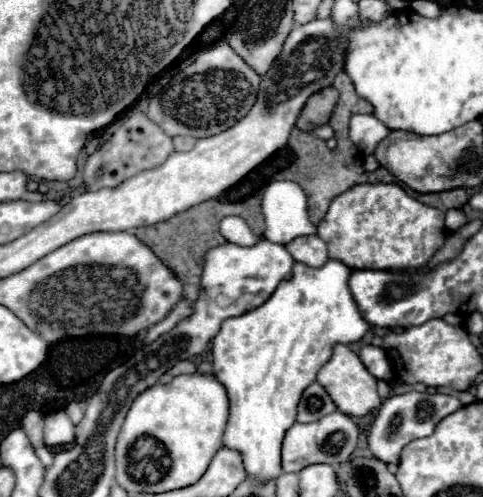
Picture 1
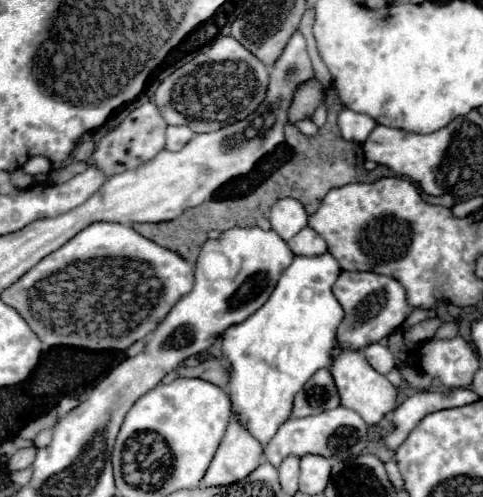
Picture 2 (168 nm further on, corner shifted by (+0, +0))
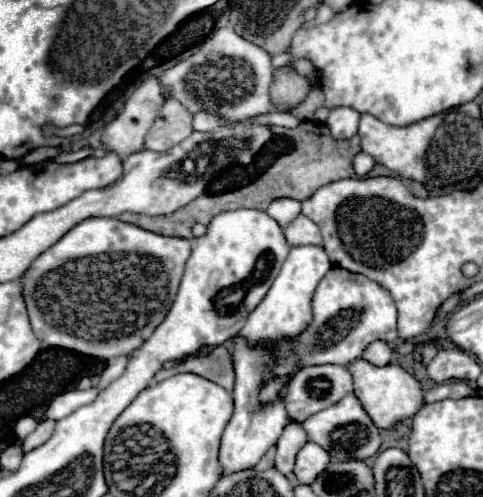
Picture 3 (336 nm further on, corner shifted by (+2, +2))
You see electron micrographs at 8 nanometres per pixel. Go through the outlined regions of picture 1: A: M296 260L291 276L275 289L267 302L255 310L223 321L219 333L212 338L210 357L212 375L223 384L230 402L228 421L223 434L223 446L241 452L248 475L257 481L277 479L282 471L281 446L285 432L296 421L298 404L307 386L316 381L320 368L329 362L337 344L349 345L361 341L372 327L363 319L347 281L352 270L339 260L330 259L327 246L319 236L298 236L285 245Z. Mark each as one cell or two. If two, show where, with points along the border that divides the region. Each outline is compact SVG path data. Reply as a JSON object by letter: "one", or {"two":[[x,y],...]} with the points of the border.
{"A":{"two":[[329,259],[320,266],[312,266],[295,261]]}}

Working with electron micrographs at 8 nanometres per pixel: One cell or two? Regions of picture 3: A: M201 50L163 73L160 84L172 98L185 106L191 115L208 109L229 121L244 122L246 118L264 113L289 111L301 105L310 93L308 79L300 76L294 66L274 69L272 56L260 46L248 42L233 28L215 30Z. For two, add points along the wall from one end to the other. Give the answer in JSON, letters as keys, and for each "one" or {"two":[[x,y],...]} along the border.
{"A":{"two":[[274,69],[268,92],[270,101],[278,110]]}}

